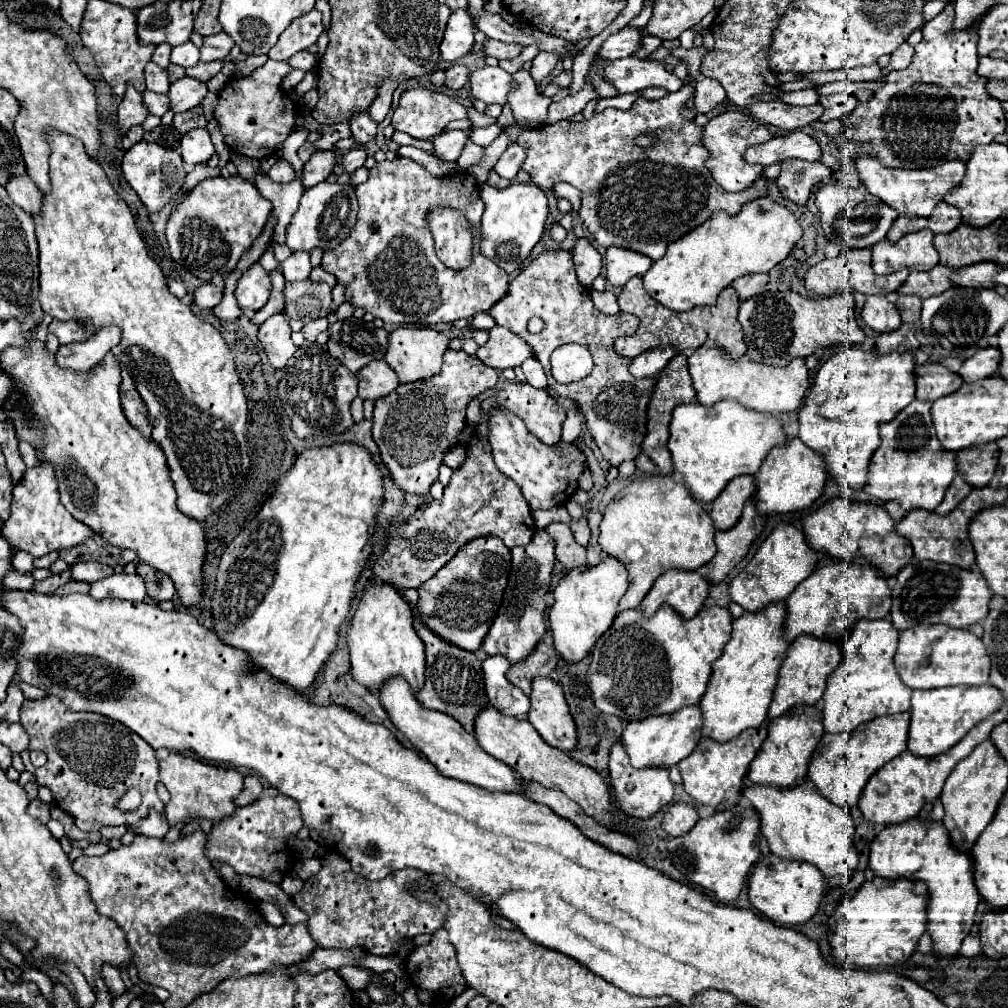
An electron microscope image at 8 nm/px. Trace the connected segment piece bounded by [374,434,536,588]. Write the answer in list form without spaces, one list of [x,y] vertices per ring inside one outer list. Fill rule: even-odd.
[[[476,434],[468,448],[466,462],[460,470],[454,470],[452,482],[444,488],[444,498],[422,506],[408,524],[390,528],[384,556],[376,562],[374,574],[396,588],[418,588],[474,538],[498,536],[508,548],[514,548],[526,546],[534,534],[536,526],[528,500],[518,484],[496,468],[488,434]]]

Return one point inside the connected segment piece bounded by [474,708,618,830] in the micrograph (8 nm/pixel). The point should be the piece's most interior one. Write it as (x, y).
(513, 740)

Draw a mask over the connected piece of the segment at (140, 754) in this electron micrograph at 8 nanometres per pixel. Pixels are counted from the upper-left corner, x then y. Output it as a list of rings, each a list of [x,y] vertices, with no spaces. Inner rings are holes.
[[[56,696],[42,700],[24,700],[20,708],[20,724],[30,736],[30,748],[24,750],[22,762],[32,772],[38,784],[48,786],[54,794],[54,802],[74,816],[80,830],[92,832],[102,826],[134,826],[154,808],[164,810],[164,802],[156,794],[158,784],[158,760],[152,746],[140,736],[116,720],[94,712],[72,712]],[[42,750],[48,762],[42,768],[30,764],[30,752]],[[136,786],[142,792],[142,804],[138,814],[124,814],[116,810],[116,800],[130,788]]]

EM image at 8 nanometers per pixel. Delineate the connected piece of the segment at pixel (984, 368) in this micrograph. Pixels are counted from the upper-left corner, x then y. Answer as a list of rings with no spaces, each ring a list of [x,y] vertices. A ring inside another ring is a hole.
[[[988,346],[988,348],[984,348],[984,352],[976,352],[972,358],[968,358],[962,364],[962,368],[958,370],[958,374],[966,382],[976,382],[986,376],[996,376],[998,366],[1000,366],[1000,348]]]

